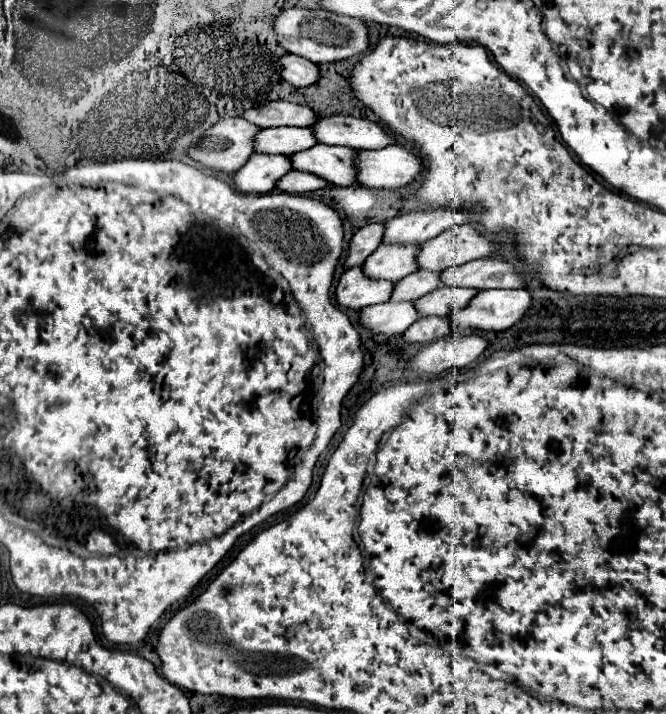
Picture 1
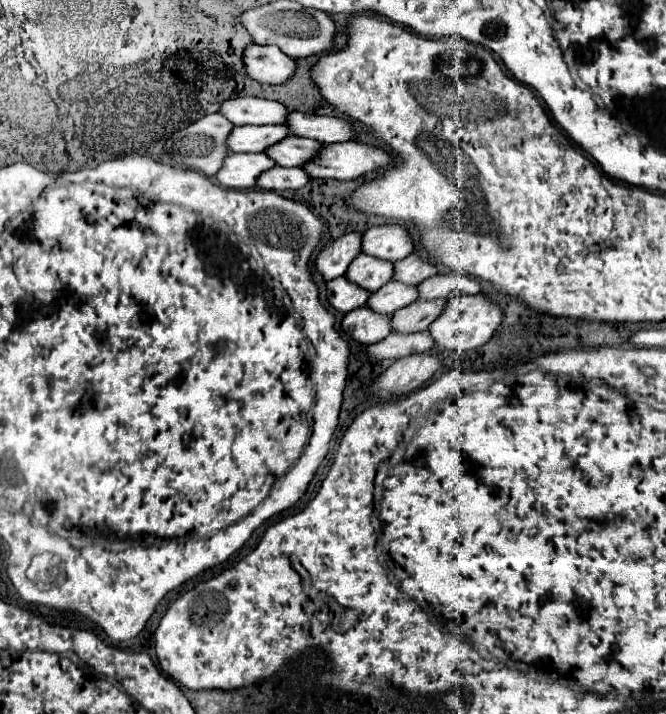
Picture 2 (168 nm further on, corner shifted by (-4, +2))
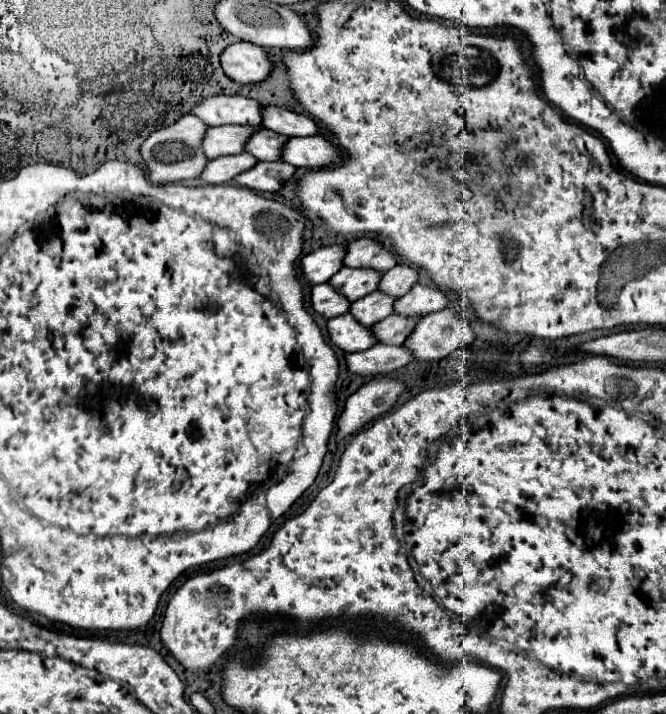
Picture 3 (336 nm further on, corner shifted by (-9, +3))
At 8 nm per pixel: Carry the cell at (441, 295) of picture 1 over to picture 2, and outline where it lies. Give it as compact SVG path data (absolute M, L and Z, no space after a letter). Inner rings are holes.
M413 302L391 314L391 330L399 334L423 332L429 328L429 322L441 314L445 302Z

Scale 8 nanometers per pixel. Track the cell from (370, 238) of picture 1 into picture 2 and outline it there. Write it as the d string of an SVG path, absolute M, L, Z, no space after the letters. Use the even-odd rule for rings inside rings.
M351 232L337 238L333 244L327 244L315 258L315 268L325 280L343 276L351 260L361 252L361 234Z

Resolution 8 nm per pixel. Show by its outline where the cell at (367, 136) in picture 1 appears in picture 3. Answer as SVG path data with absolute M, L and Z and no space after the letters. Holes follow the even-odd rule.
M264 107L264 123L266 129L270 129L288 137L310 137L310 135L318 135L320 127L318 123L302 113L294 113L290 109L282 109L282 107ZM302 131L310 131L310 135L302 135Z

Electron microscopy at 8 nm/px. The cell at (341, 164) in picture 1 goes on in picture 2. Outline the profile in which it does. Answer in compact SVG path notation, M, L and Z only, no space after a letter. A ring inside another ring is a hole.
M287 136L287 138L271 144L265 150L265 154L269 154L269 158L273 158L277 166L303 166L317 154L319 148L321 148L321 144L315 140Z

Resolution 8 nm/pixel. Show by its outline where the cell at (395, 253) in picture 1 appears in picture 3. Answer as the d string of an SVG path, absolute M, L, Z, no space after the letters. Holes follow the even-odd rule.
M342 267L340 273L336 273L330 283L336 291L346 295L350 301L356 301L360 297L366 297L368 293L378 289L382 273L374 273L374 269L348 269Z

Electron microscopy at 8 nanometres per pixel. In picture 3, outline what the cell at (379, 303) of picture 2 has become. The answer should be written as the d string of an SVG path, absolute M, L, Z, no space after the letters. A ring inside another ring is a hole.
M370 293L358 301L352 303L350 313L360 321L364 327L372 327L378 321L386 319L388 315L394 313L394 301L396 297L386 297L386 293Z

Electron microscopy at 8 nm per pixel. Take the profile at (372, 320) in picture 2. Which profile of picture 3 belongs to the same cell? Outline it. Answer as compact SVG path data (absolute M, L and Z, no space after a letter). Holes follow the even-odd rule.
M350 313L334 317L328 321L328 333L336 347L344 349L346 353L352 351L364 351L376 345L374 333L370 333L370 327L360 325Z

